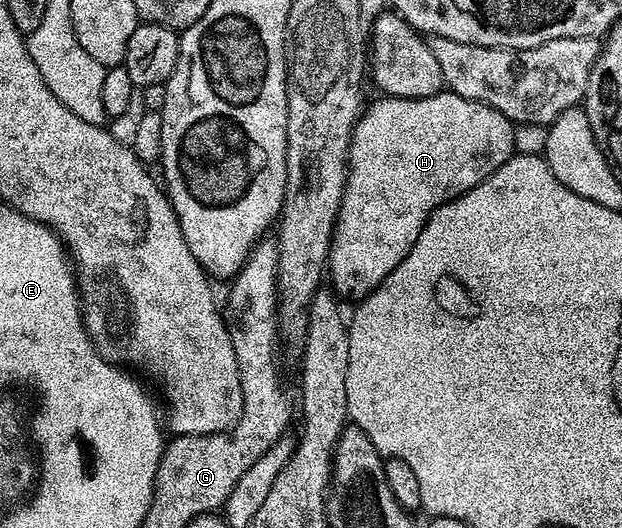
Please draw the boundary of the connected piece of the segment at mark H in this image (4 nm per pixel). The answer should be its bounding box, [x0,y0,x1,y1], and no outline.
[328,90,516,302]

